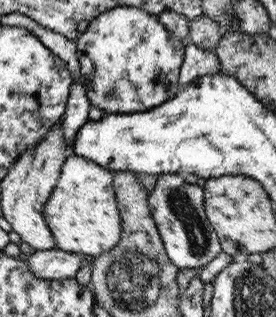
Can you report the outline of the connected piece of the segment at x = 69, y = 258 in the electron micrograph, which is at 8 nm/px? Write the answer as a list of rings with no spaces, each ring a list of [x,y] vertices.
[[[56,247],[51,251],[31,252],[26,264],[35,278],[63,280],[75,278],[78,270],[82,267],[83,261],[90,261],[92,265],[93,256],[69,253]]]

